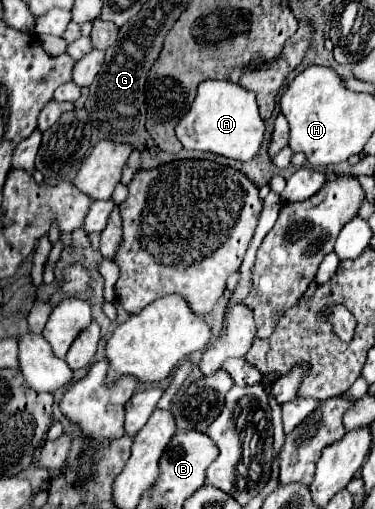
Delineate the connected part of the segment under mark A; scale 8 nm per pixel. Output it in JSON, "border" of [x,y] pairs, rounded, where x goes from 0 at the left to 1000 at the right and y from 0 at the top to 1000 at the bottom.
{"border":[[[547,157],[531,165],[509,216],[467,248],[467,263],[493,295],[541,295],[653,318],[691,299],[707,244],[685,220],[680,185],[669,177],[611,157]]]}

